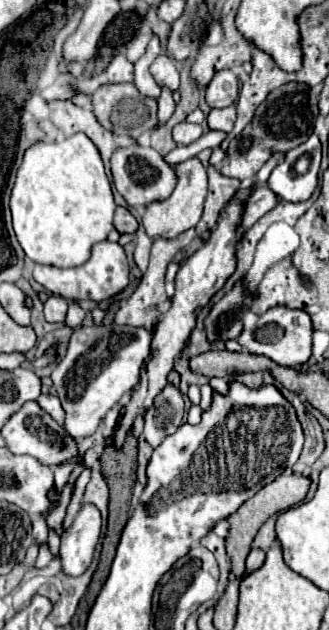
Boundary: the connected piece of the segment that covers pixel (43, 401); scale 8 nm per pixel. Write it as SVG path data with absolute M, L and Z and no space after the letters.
M40 395L40 397L38 397L38 405L40 405L48 415L52 415L58 425L64 423L64 409L62 409L62 405L60 405L60 401L58 401L56 395Z

